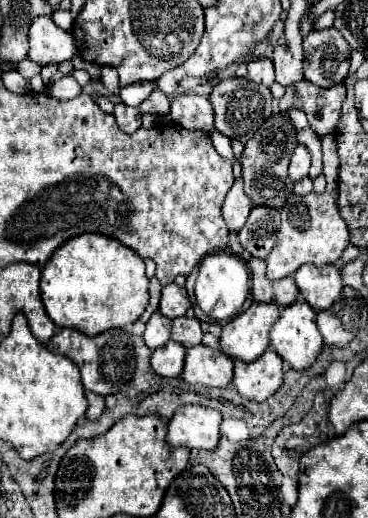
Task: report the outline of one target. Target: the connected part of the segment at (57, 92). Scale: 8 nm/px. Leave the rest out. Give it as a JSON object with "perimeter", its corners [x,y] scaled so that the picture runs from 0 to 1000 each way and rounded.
{"perimeter":[[[193,145],[166,149],[133,172],[133,183],[149,191],[193,191],[193,187],[209,187],[215,180],[220,180],[220,164]]]}

